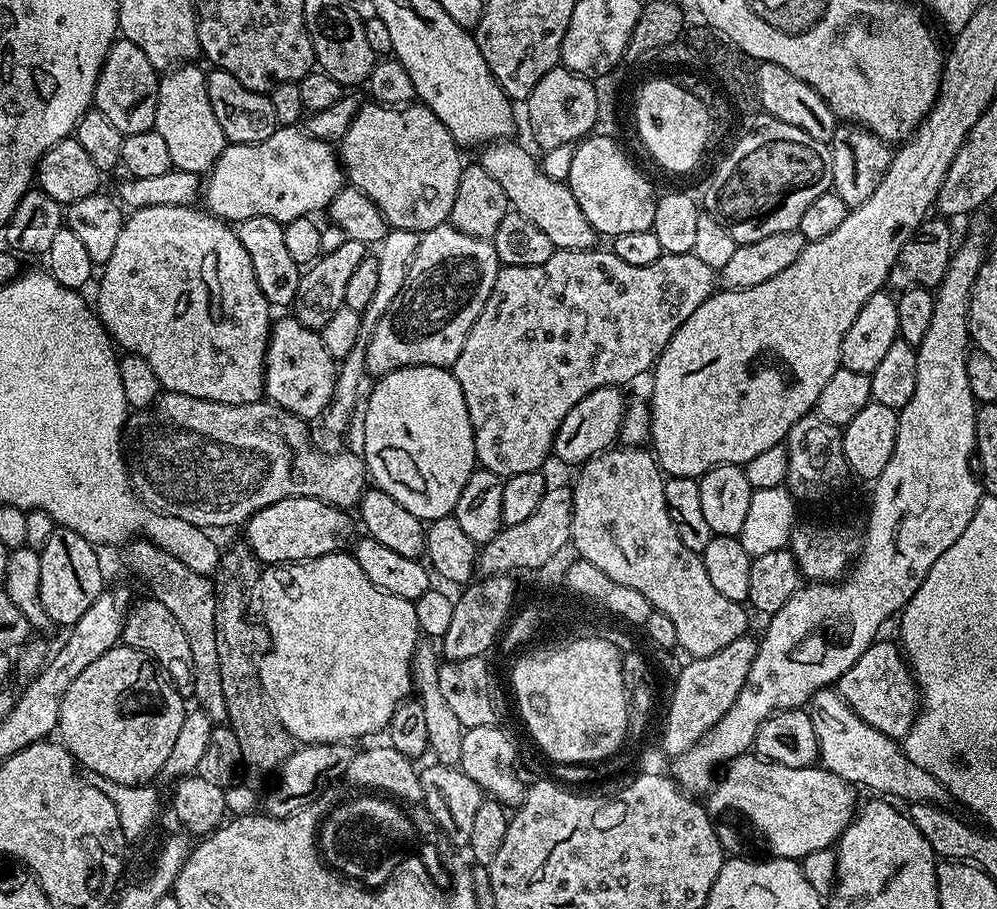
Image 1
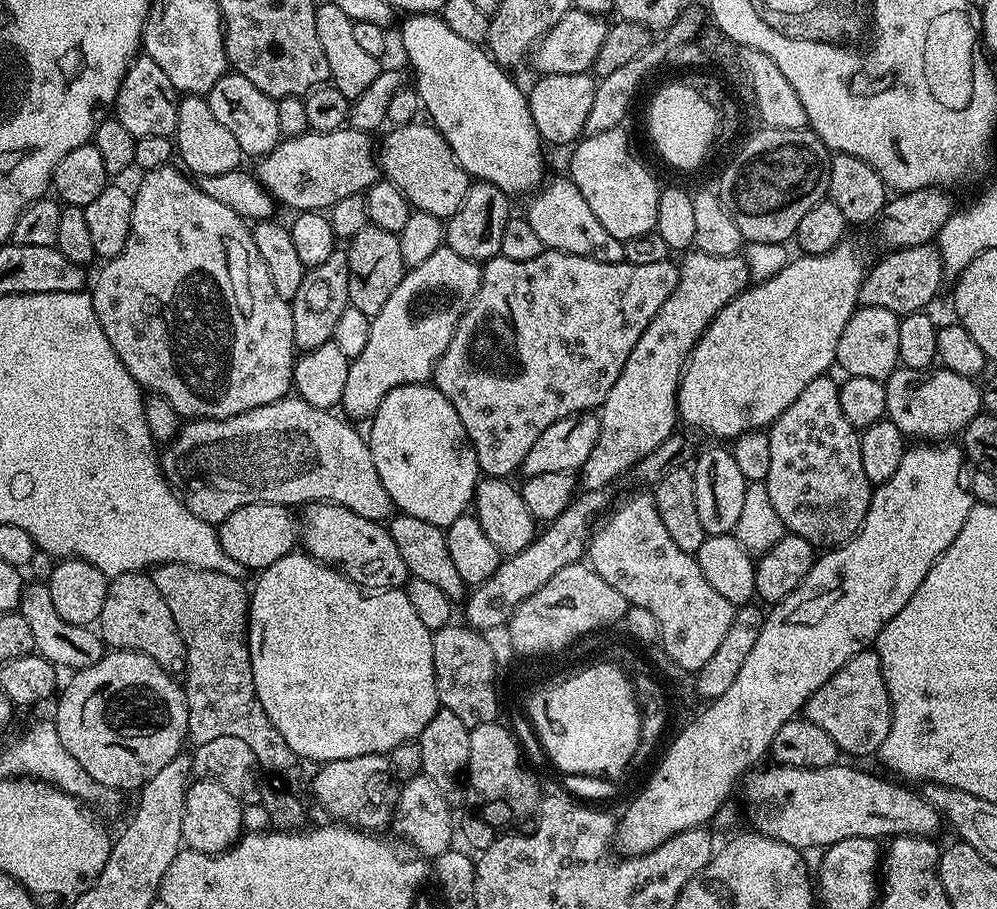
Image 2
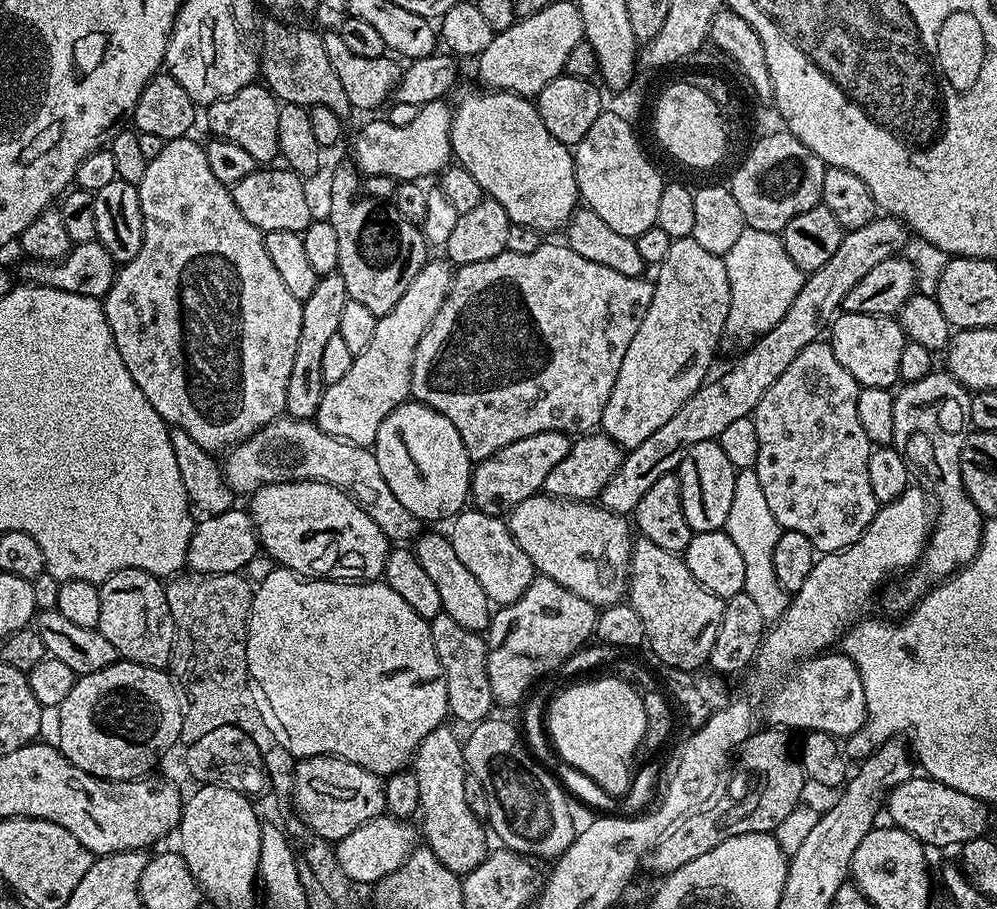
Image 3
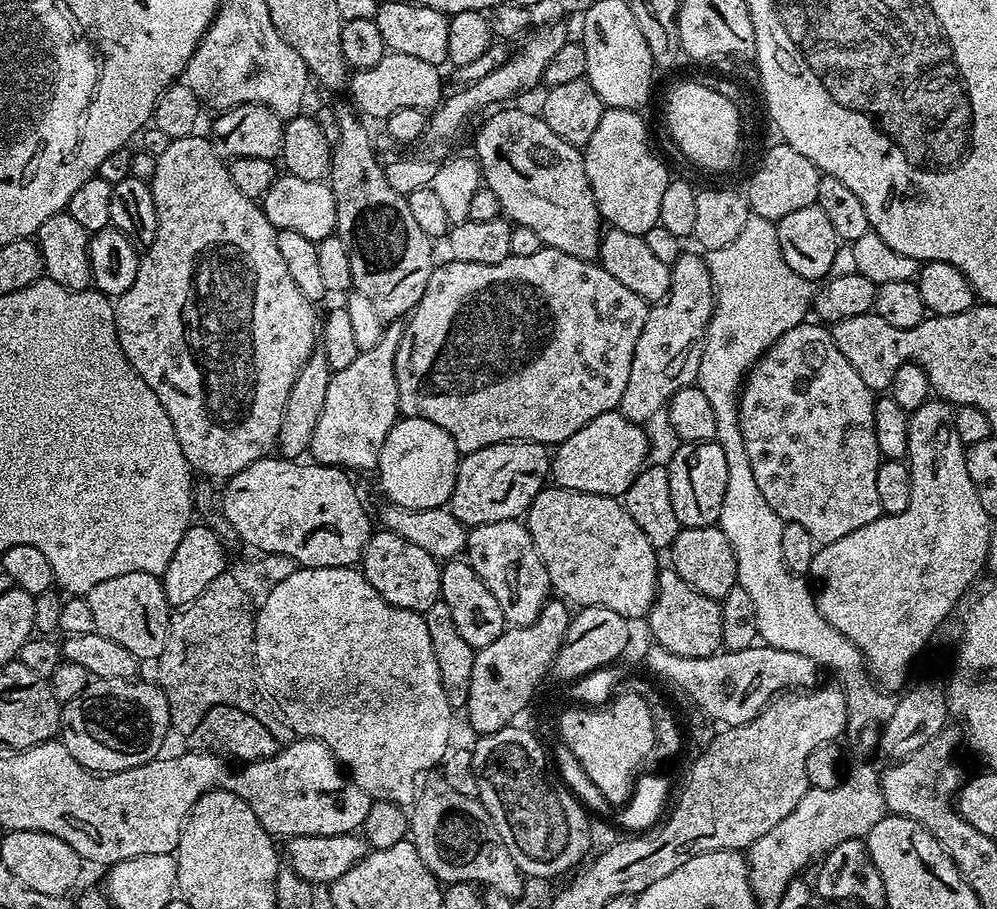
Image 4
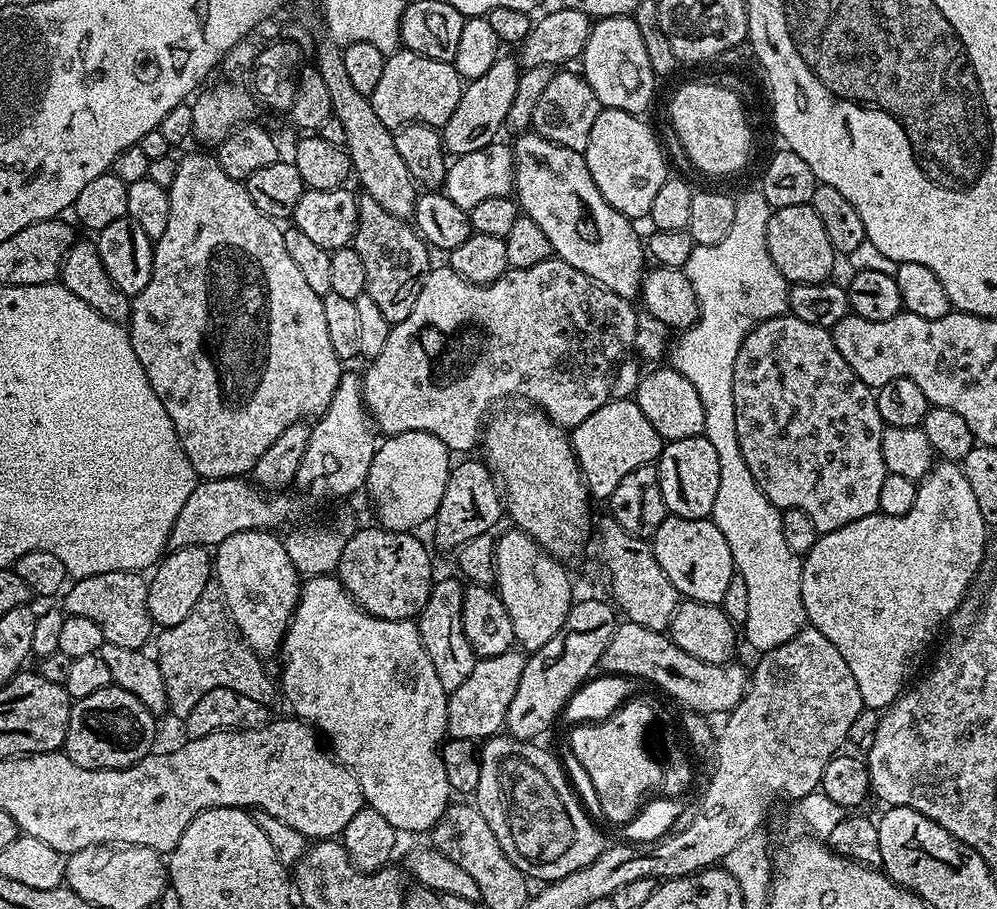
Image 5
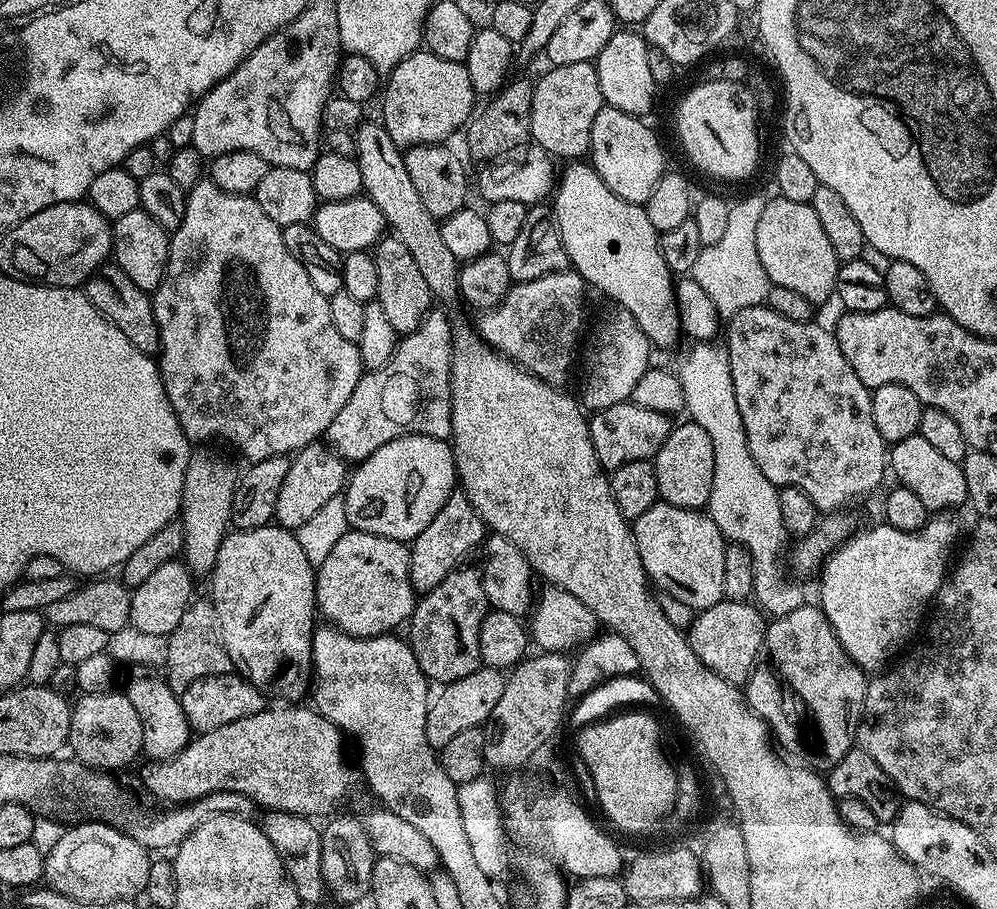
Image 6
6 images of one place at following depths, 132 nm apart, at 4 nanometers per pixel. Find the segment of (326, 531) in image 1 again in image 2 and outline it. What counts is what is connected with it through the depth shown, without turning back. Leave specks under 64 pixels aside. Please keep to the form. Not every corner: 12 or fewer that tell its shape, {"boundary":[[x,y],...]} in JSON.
{"boundary":[[251,504],[218,525],[222,550],[249,570],[297,547],[291,507]]}

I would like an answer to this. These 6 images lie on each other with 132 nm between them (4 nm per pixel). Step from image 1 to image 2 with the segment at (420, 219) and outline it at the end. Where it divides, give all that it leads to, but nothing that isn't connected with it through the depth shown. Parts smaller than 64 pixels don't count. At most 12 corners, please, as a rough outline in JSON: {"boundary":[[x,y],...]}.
{"boundary":[[431,123],[393,127],[382,176],[447,218],[470,177]]}

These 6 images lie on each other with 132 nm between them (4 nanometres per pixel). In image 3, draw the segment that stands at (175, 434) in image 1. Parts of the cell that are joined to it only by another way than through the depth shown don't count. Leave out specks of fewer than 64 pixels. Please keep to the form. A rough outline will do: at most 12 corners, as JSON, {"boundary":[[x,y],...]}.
{"boundary":[[271,420],[224,458],[233,493],[321,480],[389,541],[421,520],[386,486],[375,451],[312,420]]}

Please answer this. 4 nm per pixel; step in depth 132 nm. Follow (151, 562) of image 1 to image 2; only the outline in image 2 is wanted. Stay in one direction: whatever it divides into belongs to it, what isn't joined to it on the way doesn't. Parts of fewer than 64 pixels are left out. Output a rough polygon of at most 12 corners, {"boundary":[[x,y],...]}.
{"boundary":[[150,572],[186,646],[193,723],[268,772],[298,758],[258,702],[250,592],[232,572]]}

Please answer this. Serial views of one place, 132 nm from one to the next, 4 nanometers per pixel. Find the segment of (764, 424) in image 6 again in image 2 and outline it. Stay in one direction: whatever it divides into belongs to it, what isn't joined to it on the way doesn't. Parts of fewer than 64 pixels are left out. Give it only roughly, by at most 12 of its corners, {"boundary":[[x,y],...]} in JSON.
{"boundary":[[814,378],[767,429],[785,529],[831,550],[874,486],[840,384]]}

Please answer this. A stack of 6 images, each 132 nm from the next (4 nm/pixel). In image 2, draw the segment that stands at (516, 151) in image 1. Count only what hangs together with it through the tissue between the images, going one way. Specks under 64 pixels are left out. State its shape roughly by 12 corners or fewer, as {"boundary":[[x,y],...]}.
{"boundary":[[567,175],[531,193],[545,249],[623,264],[614,238]]}

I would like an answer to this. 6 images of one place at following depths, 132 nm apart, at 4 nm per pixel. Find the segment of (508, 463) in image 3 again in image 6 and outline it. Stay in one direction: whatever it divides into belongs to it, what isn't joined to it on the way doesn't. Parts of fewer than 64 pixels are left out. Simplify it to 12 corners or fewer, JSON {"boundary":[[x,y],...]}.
{"boundary":[[463,491],[411,541],[410,578],[434,590],[486,529]]}

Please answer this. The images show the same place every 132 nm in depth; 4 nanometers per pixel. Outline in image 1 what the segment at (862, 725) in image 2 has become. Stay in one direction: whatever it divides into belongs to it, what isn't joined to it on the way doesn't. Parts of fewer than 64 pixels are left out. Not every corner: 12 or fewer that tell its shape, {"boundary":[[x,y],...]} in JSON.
{"boundary":[[899,643],[864,651],[838,691],[866,726],[900,742],[920,693]]}

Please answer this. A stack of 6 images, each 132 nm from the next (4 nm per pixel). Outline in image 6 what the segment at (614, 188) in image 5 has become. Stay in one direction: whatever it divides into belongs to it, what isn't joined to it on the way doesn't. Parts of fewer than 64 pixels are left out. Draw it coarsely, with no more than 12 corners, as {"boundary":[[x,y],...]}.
{"boundary":[[605,106],[590,163],[618,198],[641,206],[666,171],[641,117]]}

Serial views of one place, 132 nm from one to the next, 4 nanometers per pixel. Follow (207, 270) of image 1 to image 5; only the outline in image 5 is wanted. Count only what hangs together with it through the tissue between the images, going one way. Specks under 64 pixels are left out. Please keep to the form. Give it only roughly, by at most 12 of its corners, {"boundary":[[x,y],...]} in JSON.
{"boundary":[[179,157],[128,337],[197,477],[342,362],[281,225]]}

